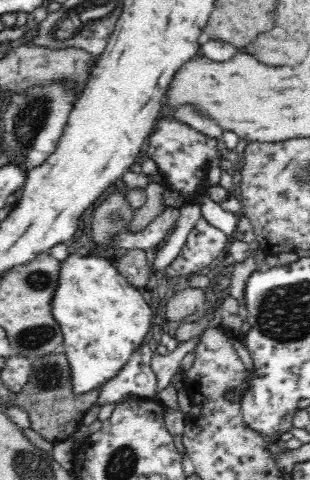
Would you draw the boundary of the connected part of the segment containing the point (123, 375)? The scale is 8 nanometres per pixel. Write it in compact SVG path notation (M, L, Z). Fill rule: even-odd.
M141 346L132 357L129 357L128 364L121 368L119 374L102 386L95 405L125 402L127 398L129 400L156 399L158 381L151 369L153 354L154 351L149 346Z

